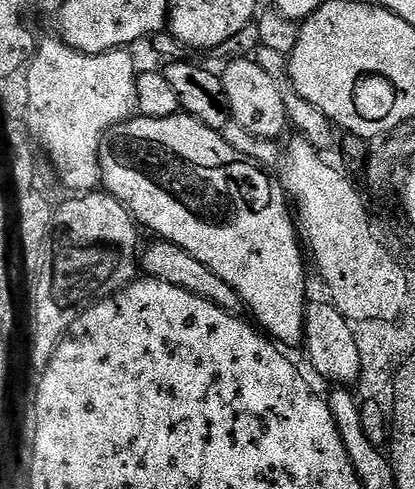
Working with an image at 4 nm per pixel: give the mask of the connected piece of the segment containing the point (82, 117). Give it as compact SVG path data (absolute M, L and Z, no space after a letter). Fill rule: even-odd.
M60 47L56 53L56 61L60 66L56 73L60 78L55 81L48 77L48 57L43 51L37 52L30 62L30 107L28 108L28 123L32 128L33 138L39 146L48 152L54 168L60 172L60 179L68 189L76 189L77 194L83 195L95 190L101 184L100 180L100 144L105 133L122 121L137 112L136 107L136 78L138 68L131 52L124 49L113 49L110 53L78 53L69 52L67 48ZM64 64L77 69L76 74L68 73Z

